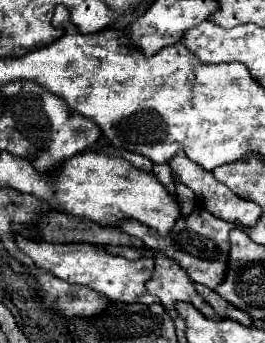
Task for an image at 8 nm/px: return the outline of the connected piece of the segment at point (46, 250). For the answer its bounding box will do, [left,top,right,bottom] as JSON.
[16,235,158,305]

